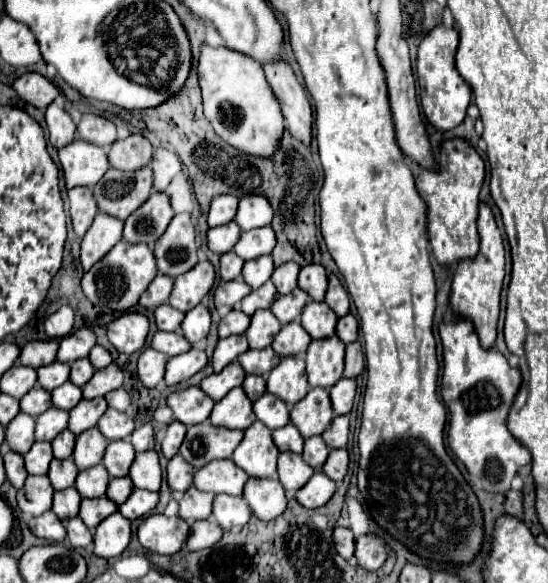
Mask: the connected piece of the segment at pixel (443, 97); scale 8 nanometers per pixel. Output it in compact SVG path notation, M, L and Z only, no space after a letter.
M439 25L431 33L427 33L423 43L419 45L417 85L419 85L421 107L429 123L441 131L449 131L457 127L465 119L465 111L471 101L471 87L455 67L457 43L459 43L459 31L455 27Z

